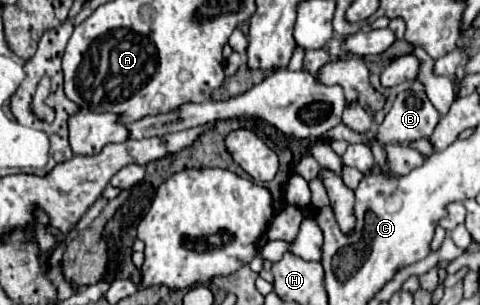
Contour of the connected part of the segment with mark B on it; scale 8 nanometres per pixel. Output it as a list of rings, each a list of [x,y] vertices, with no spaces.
[[[404,90],[396,96],[384,122],[376,128],[374,140],[378,144],[410,144],[430,138],[438,124],[438,110],[428,100],[426,92]]]

